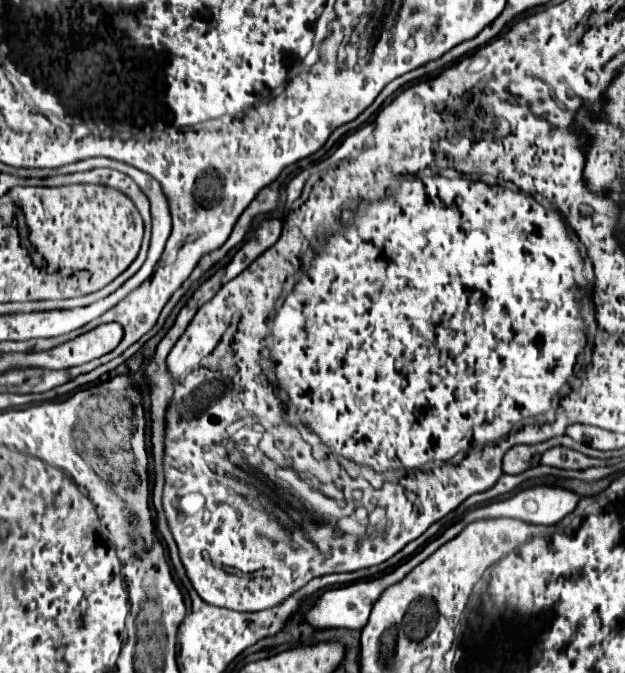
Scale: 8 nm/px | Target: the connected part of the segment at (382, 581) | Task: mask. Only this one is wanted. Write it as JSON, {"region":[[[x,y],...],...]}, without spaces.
{"region":[[[400,568],[392,570],[390,574],[384,574],[380,578],[374,580],[362,580],[350,586],[342,586],[342,588],[332,588],[326,590],[304,614],[306,622],[314,628],[350,628],[350,630],[360,630],[366,626],[370,610],[374,606],[374,602],[380,598],[380,594],[384,592],[384,588],[392,586],[400,582]]]}

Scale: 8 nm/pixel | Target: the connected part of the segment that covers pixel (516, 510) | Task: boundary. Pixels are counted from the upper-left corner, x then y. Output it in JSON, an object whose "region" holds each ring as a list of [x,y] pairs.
{"region":[[[534,486],[534,488],[526,488],[522,490],[520,494],[514,494],[512,498],[506,498],[506,500],[498,500],[498,502],[490,502],[486,506],[480,506],[472,512],[466,514],[466,526],[470,522],[476,522],[480,518],[502,518],[502,516],[510,516],[510,518],[520,518],[524,522],[532,522],[532,524],[544,524],[544,526],[550,526],[550,524],[556,524],[560,522],[566,514],[570,514],[576,504],[578,504],[580,496],[572,490],[566,490],[566,488],[554,488],[554,486]]]}

